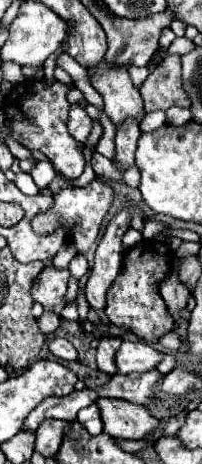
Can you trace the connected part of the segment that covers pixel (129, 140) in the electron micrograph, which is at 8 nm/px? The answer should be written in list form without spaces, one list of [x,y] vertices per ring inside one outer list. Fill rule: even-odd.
[[[126,119],[124,125],[116,127],[116,169],[124,171],[126,167],[130,167],[134,163],[134,153],[136,153],[136,141],[140,137],[140,127],[136,123],[136,119]]]

